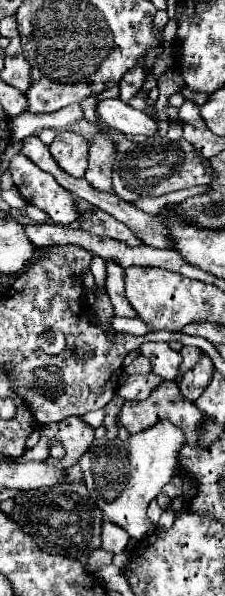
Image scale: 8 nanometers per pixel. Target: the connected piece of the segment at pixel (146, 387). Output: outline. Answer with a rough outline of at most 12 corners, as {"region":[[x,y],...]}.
{"region":[[155,374],[125,376],[117,396],[145,400],[161,378]]}

